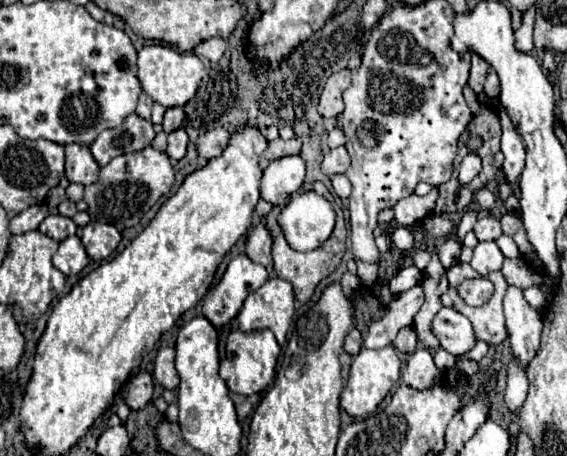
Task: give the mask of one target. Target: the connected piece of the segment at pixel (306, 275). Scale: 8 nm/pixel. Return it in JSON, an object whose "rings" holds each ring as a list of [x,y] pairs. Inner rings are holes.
{"rings":[[[315,182],[313,186],[315,186],[315,190],[317,190],[319,194],[323,194],[325,198],[329,198],[329,200],[333,202],[335,210],[337,210],[337,226],[335,226],[331,238],[329,238],[325,244],[321,244],[321,248],[315,248],[313,252],[295,252],[293,248],[289,248],[289,244],[287,244],[287,240],[285,240],[279,224],[277,224],[277,216],[279,216],[279,210],[281,210],[279,206],[273,206],[273,210],[271,210],[271,212],[267,214],[267,218],[265,218],[265,224],[267,224],[267,228],[269,228],[269,232],[271,232],[271,238],[273,238],[271,254],[273,254],[275,272],[277,272],[279,278],[289,280],[289,282],[293,284],[295,298],[297,298],[299,302],[307,302],[307,300],[313,296],[315,286],[317,286],[323,278],[327,278],[327,276],[339,266],[339,262],[341,262],[341,258],[343,258],[343,252],[345,252],[345,238],[347,238],[345,220],[343,220],[343,210],[341,210],[341,200],[335,198],[321,182]]]}

